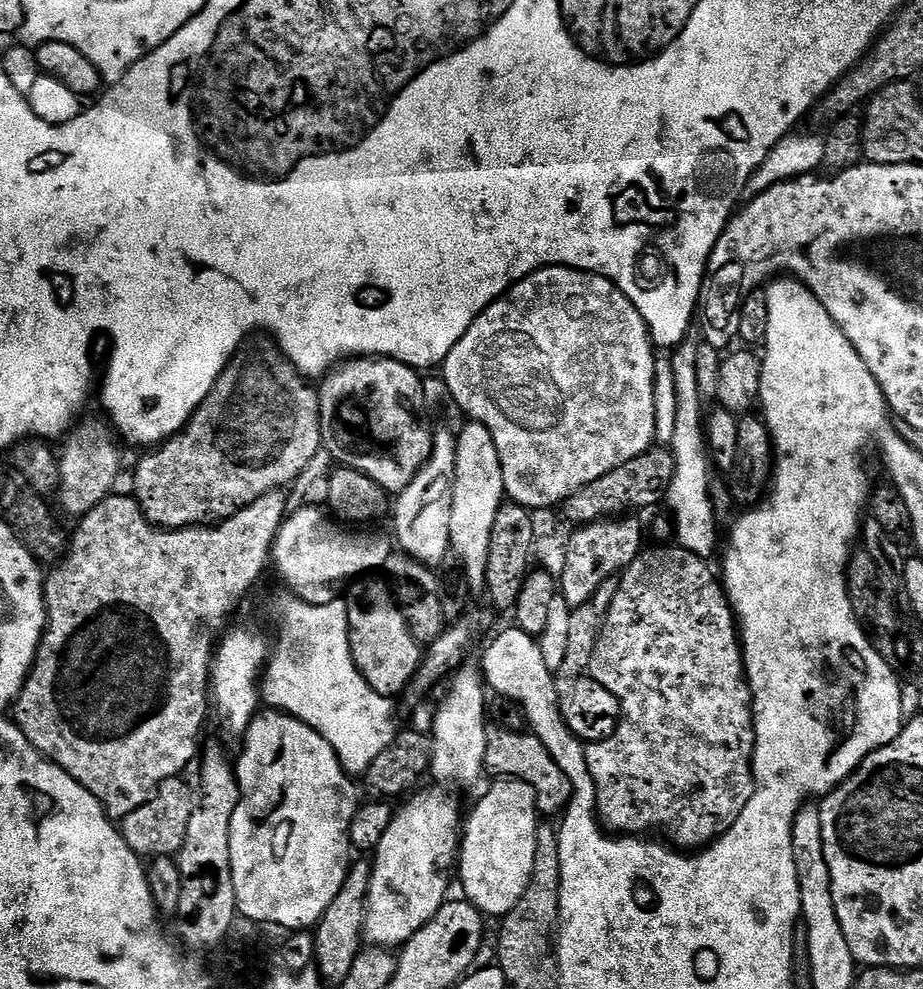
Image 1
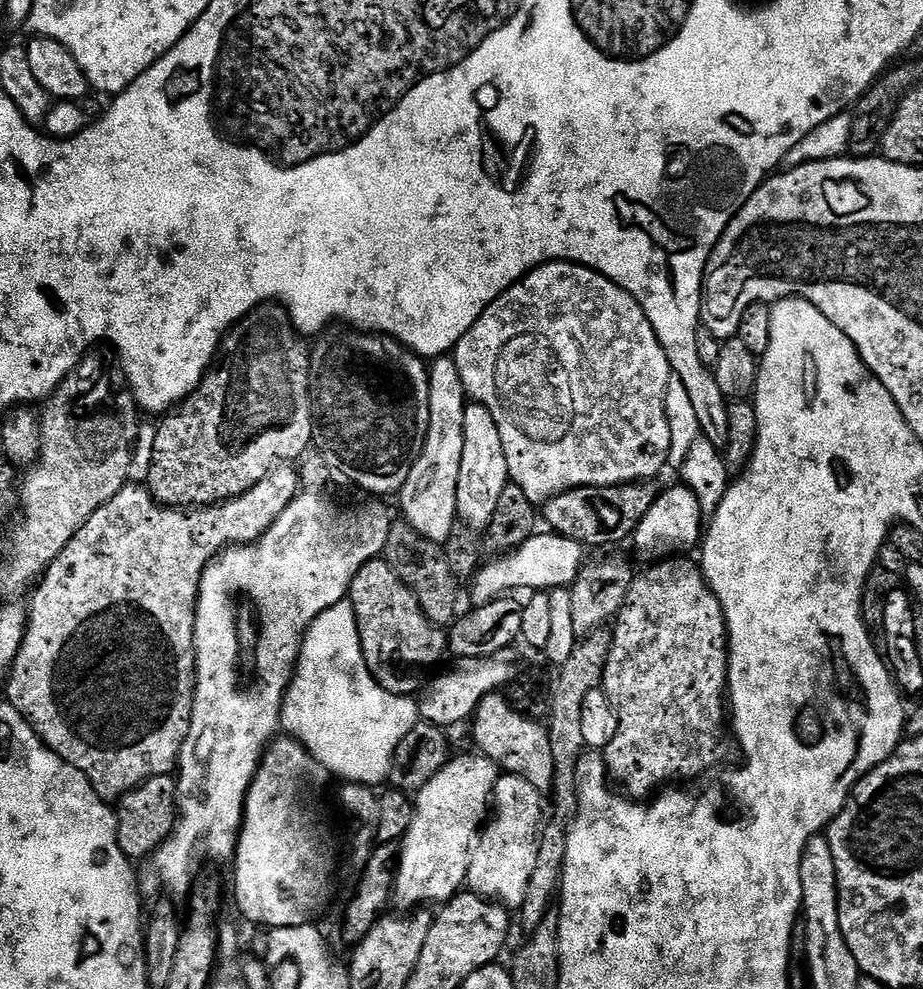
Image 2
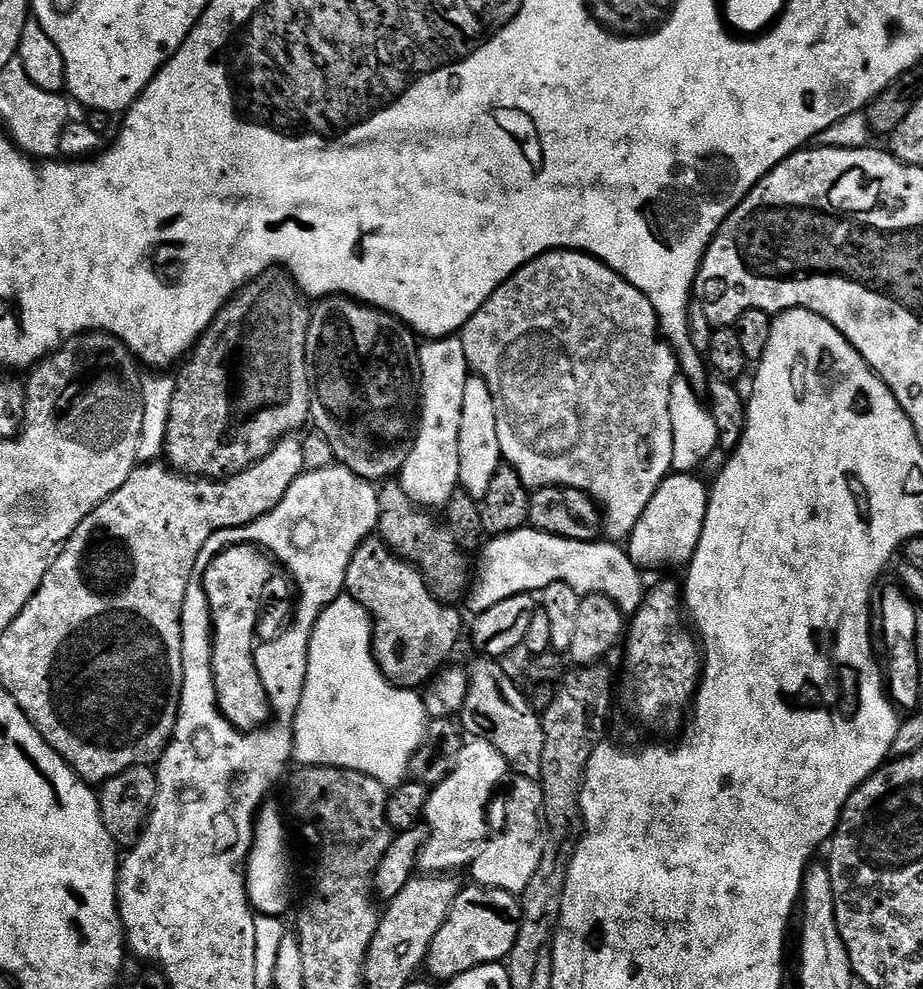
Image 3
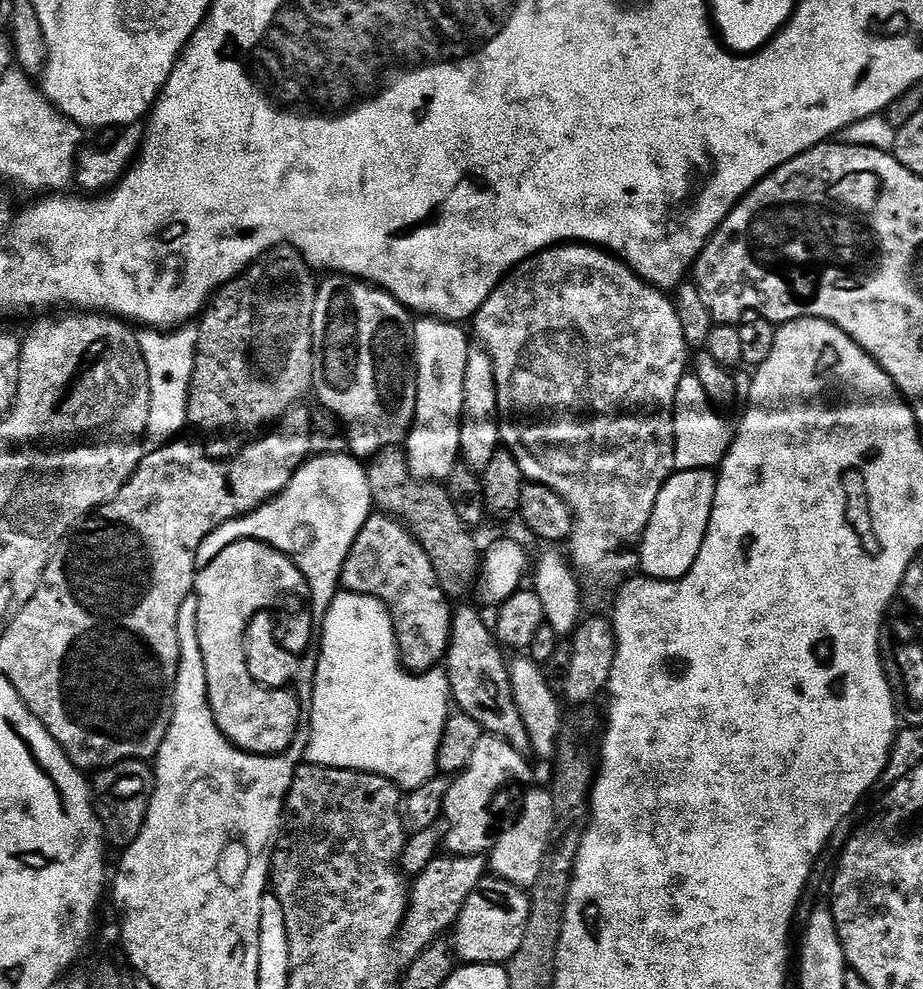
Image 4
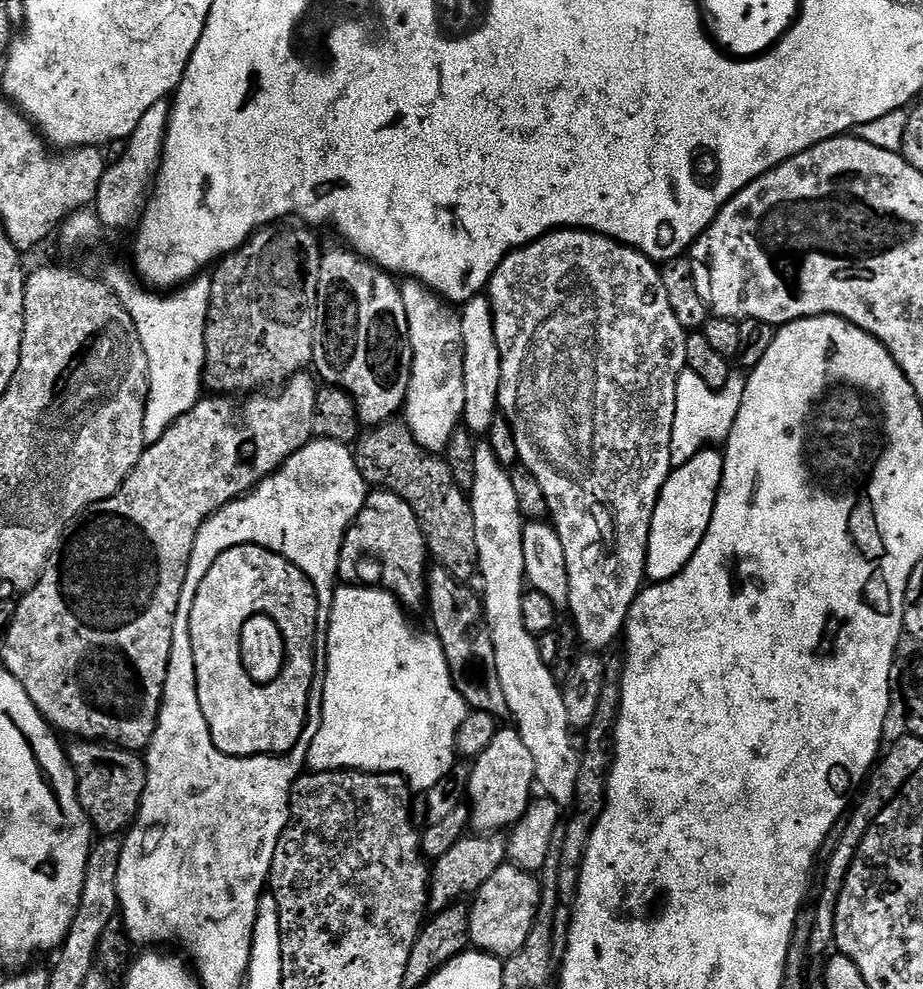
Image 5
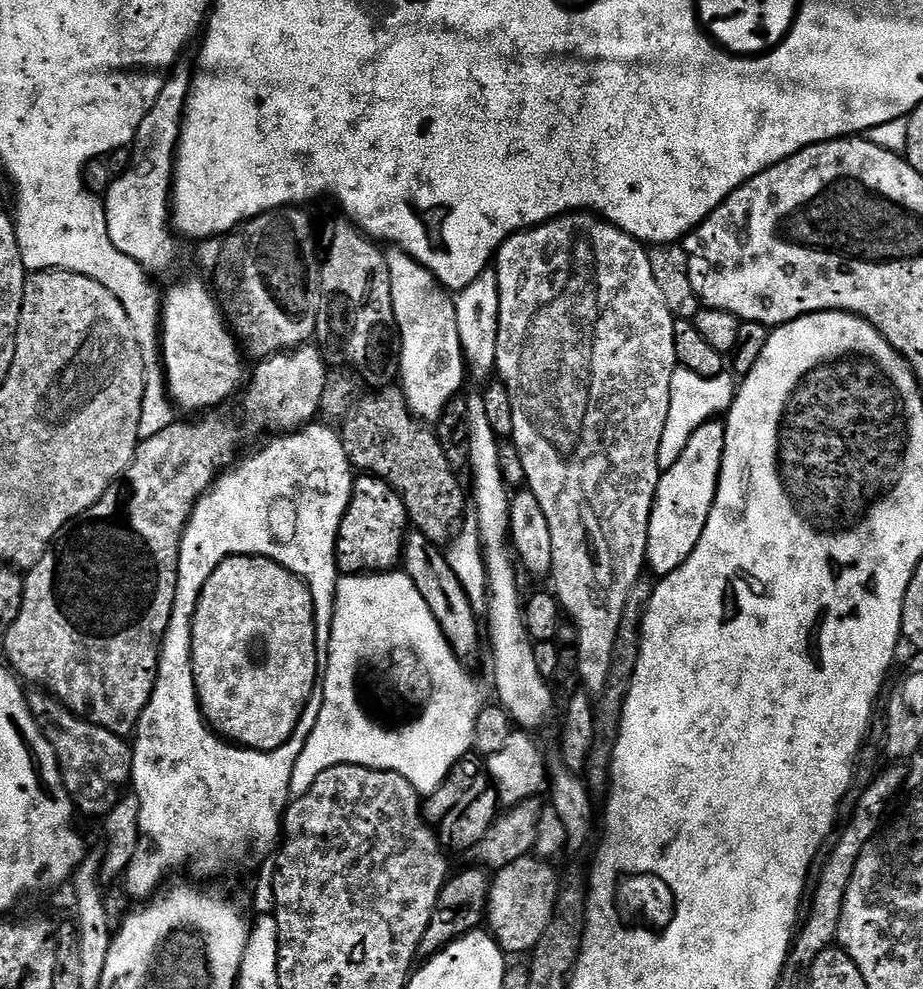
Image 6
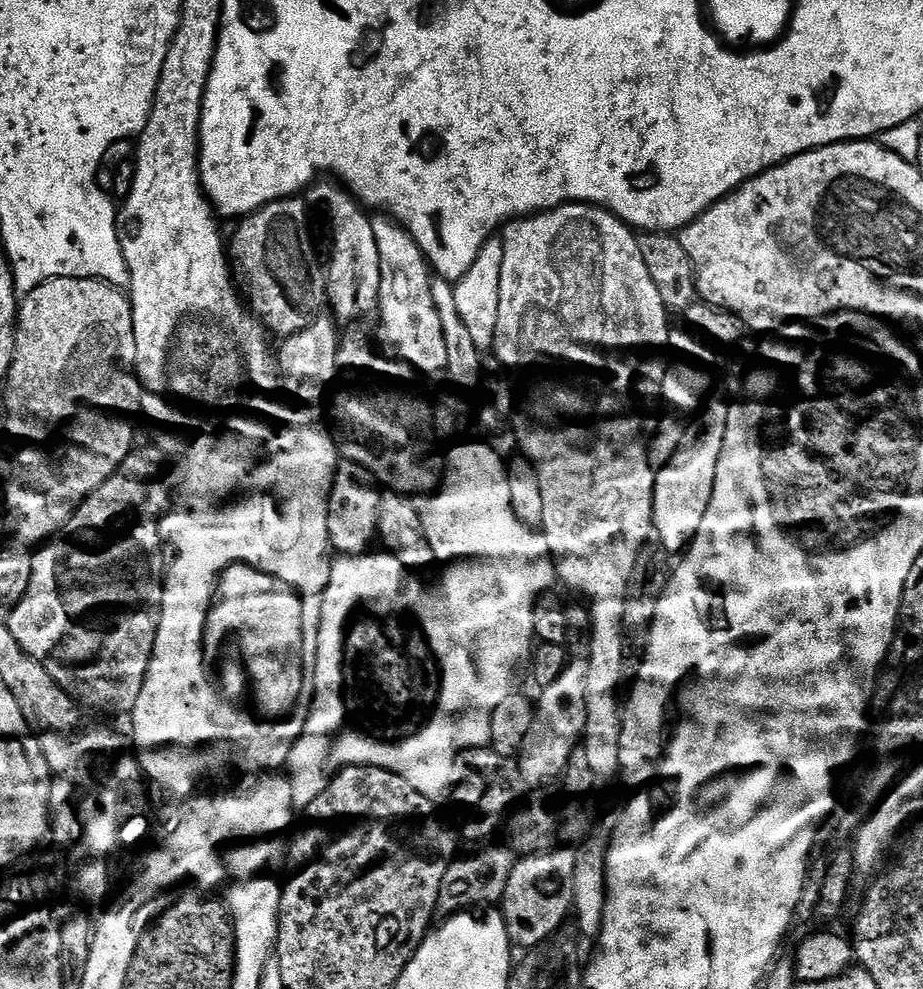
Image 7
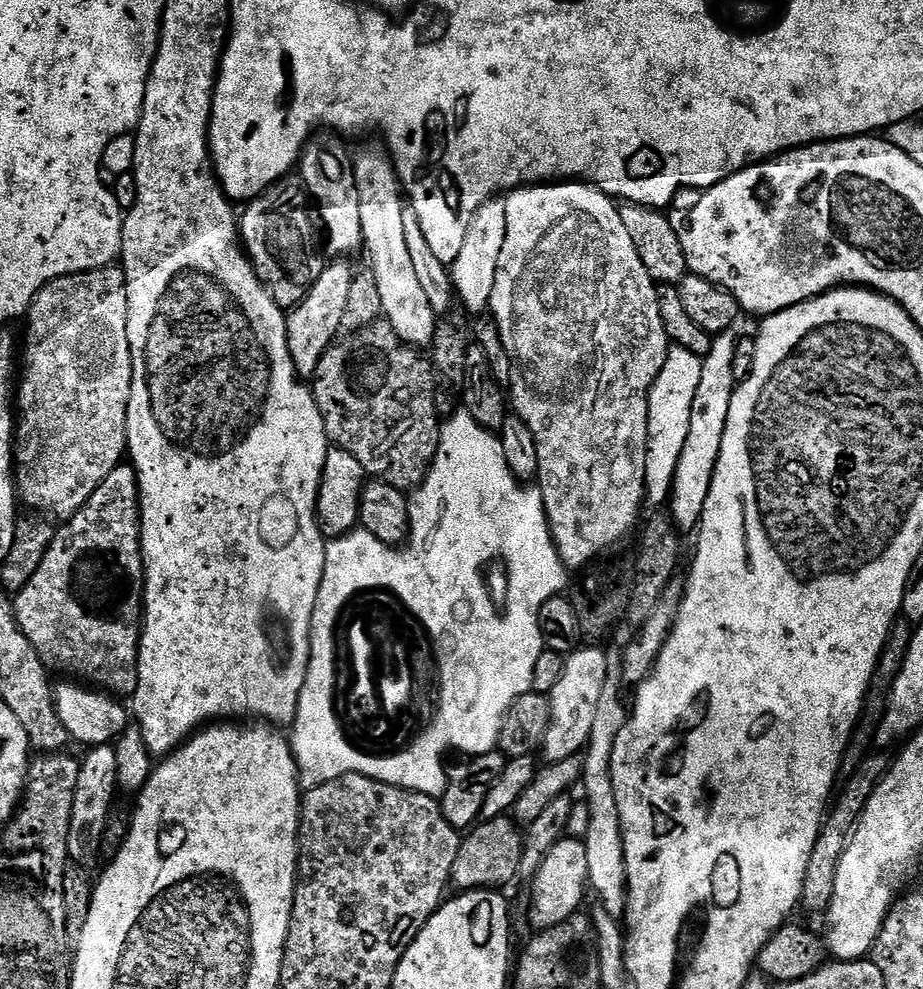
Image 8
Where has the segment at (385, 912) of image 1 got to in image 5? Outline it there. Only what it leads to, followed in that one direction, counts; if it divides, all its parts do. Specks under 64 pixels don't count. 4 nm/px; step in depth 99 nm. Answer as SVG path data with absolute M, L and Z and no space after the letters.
M501 727L494 734L494 742L486 746L486 750L478 757L475 757L473 768L468 772L468 794L467 803L471 809L471 831L476 834L500 834L511 829L526 814L528 805L533 799L535 778L535 762L530 751L515 727Z

